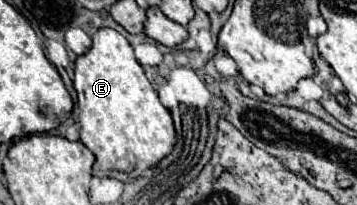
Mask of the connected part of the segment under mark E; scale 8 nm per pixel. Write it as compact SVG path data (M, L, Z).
M103 27L93 35L91 49L75 61L73 85L79 103L81 143L95 155L93 175L125 179L137 165L153 167L171 153L175 145L171 113L161 105L133 55L133 47L121 33Z

